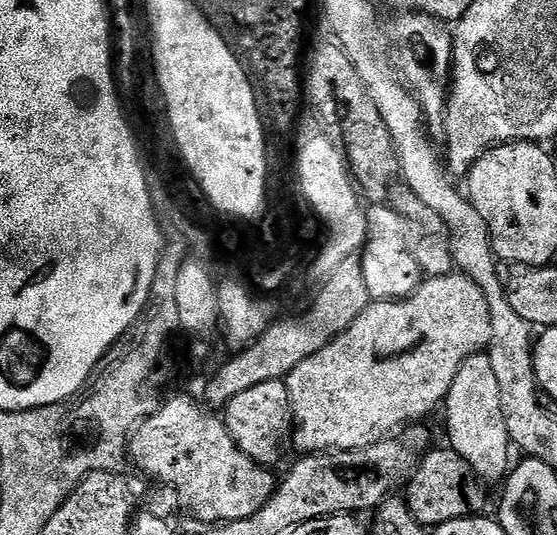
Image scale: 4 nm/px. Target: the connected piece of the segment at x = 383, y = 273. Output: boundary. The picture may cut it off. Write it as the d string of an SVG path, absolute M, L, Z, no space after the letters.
M375 205L365 215L365 246L361 251L365 285L372 300L405 299L418 289L425 274L415 256L413 236L404 218L391 205Z

